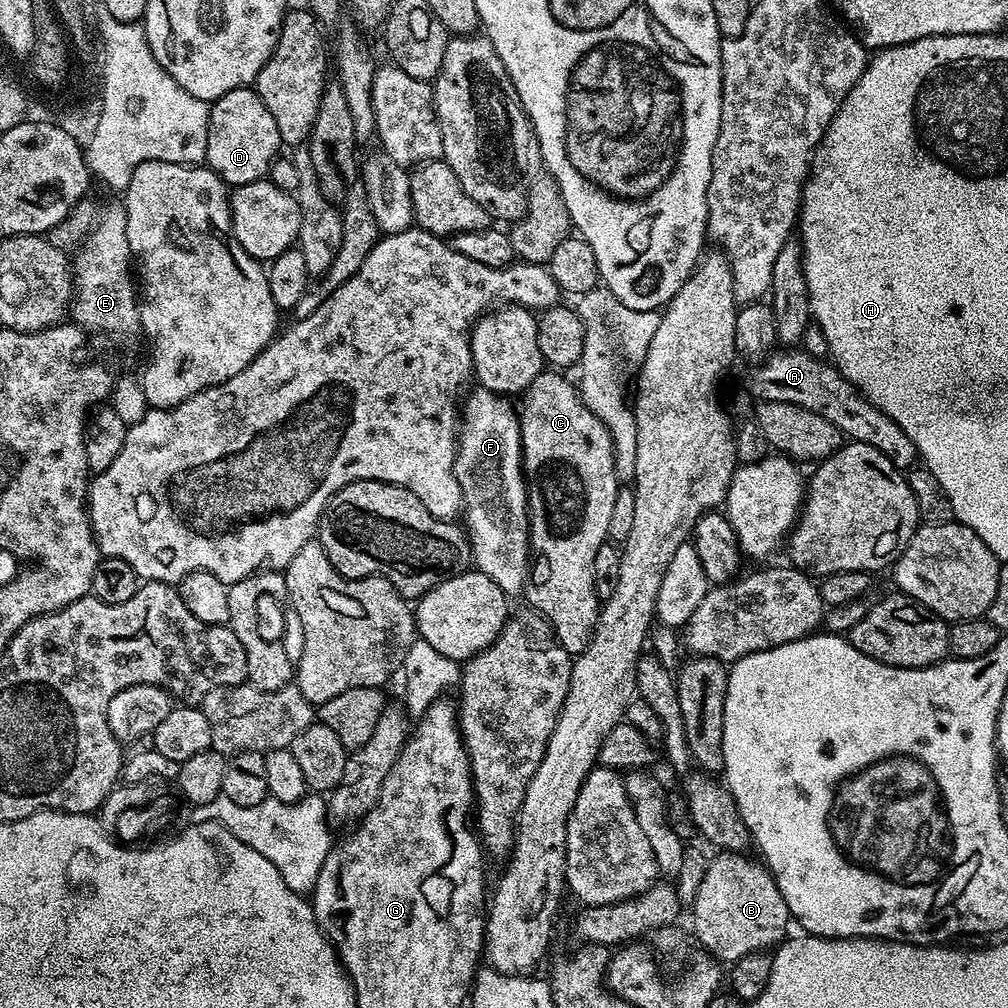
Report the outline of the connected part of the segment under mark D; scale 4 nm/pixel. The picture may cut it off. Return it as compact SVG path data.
M255 87L235 88L215 97L208 113L208 141L204 160L225 184L239 186L265 179L268 167L277 159L279 152L276 151L281 151L281 148L278 122L274 122L270 110L266 110L266 102L262 102Z

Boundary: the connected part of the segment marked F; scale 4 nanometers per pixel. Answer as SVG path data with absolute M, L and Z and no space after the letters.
M476 386L472 392L472 397L468 400L468 413L462 416L462 431L458 436L458 451L456 453L456 477L460 483L462 490L462 498L464 499L464 507L462 509L463 519L468 519L466 523L467 531L470 533L470 543L472 546L472 558L475 567L482 574L486 574L491 580L498 585L503 592L509 597L515 598L516 595L525 591L526 585L530 580L530 521L528 519L528 481L524 474L524 447L522 446L522 438L520 437L520 417L517 409L512 409L511 399L505 398L499 392L491 392L490 390Z

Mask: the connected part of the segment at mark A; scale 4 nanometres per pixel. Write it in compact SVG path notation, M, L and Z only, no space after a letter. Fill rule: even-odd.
M805 350L780 351L784 352L773 351L765 355L757 363L761 364L748 376L748 392L752 396L757 396L755 398L757 401L790 402L794 406L814 410L814 414L822 414L826 422L834 422L834 426L838 426L841 437L858 444L874 446L874 450L890 458L895 468L908 470L917 463L918 453L914 442L906 438L906 430L902 430L902 426L898 426L894 418L878 410L878 406L871 404L842 375L835 363L812 356Z

